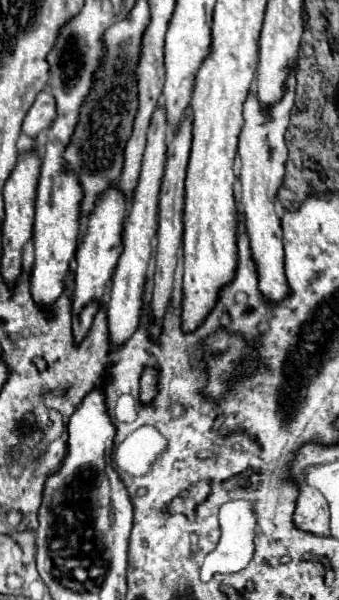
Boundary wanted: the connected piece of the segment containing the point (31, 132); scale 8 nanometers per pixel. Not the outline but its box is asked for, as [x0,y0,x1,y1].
[22,93,56,137]

